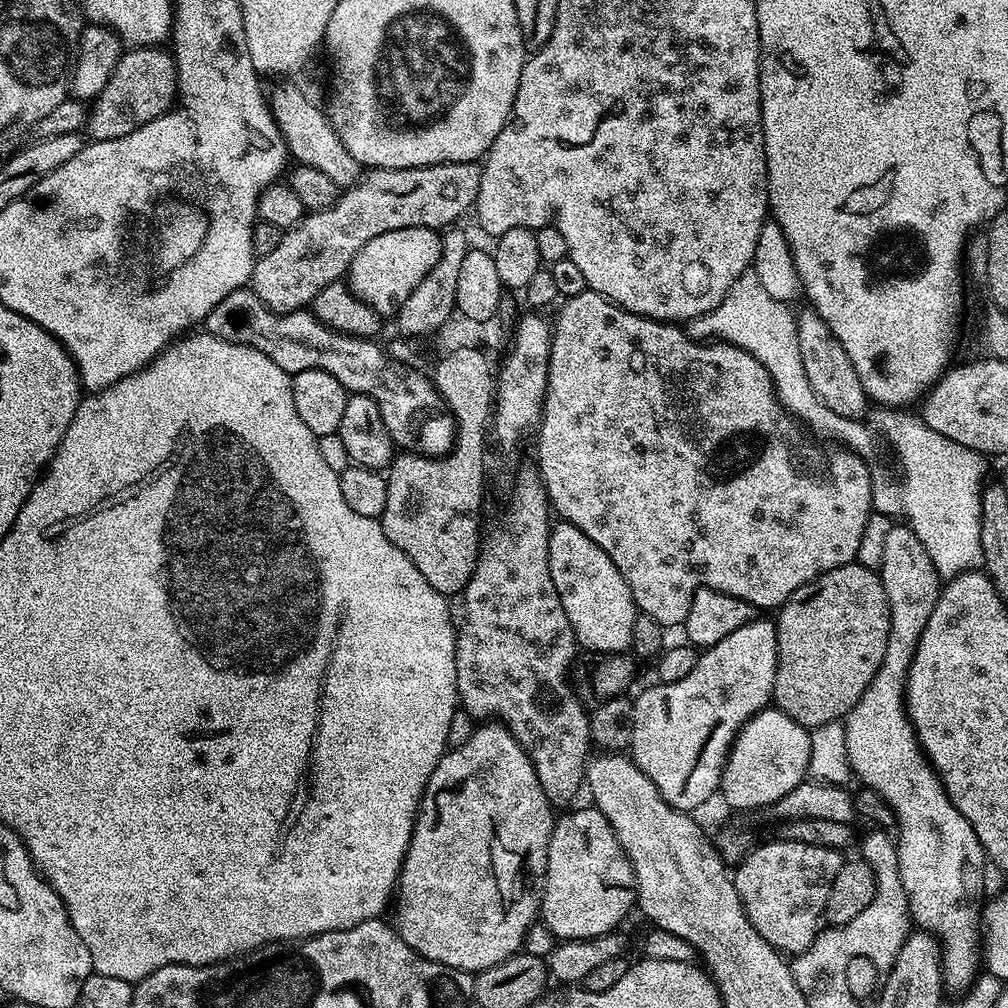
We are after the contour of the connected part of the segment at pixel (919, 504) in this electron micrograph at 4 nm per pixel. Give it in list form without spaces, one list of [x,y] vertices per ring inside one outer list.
[[[884,410],[881,413],[880,428],[884,431],[885,438],[892,443],[892,452],[900,463],[900,508],[904,511],[903,519],[912,528],[912,532],[918,534],[918,542],[926,546],[926,554],[930,554],[934,570],[941,578],[951,578],[959,576],[961,572],[979,569],[984,563],[980,541],[980,492],[986,483],[985,457],[938,434],[938,430],[930,430],[915,415],[907,416],[907,411]]]

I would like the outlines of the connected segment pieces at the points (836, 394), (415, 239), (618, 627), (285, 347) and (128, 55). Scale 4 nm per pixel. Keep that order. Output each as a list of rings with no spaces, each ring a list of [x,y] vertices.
[[[811,306],[804,308],[796,314],[796,337],[807,381],[818,394],[819,400],[834,411],[834,414],[861,419],[865,415],[868,399],[849,355],[842,349],[842,344],[834,338],[828,324],[818,315],[816,309]]]
[[[403,228],[402,230],[390,230],[386,234],[378,234],[378,238],[370,238],[362,250],[354,258],[346,273],[346,283],[352,289],[352,293],[362,302],[369,304],[381,317],[391,317],[410,298],[414,286],[434,270],[434,262],[438,262],[440,253],[441,233],[435,228]]]
[[[556,522],[552,524],[550,534],[550,578],[554,582],[554,590],[558,590],[558,598],[562,598],[562,610],[566,610],[566,618],[570,618],[572,629],[576,635],[577,645],[581,649],[592,654],[624,654],[632,647],[632,635],[634,634],[634,622],[638,615],[638,609],[630,586],[626,578],[610,562],[606,550],[598,546],[578,526]]]
[[[245,286],[226,294],[214,310],[204,319],[203,327],[212,336],[217,336],[220,340],[234,342],[235,344],[245,344],[270,358],[274,366],[282,366],[282,370],[289,374],[295,374],[302,370],[317,368],[326,370],[342,382],[342,386],[349,394],[360,394],[363,388],[372,388],[376,380],[380,380],[380,368],[390,368],[390,360],[382,349],[376,345],[377,341],[372,338],[362,336],[347,336],[345,332],[336,332],[323,324],[310,310],[301,310],[298,312],[275,312],[270,310],[258,298],[258,294],[253,292],[251,287]]]
[[[160,46],[133,48],[121,51],[118,66],[110,74],[110,82],[102,86],[102,94],[91,101],[87,113],[86,136],[89,141],[126,138],[146,122],[158,118],[175,105],[176,57]]]

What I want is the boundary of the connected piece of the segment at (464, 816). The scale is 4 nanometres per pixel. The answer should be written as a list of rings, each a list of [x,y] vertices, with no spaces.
[[[484,722],[473,731],[470,742],[466,746],[448,748],[443,758],[434,766],[430,778],[424,787],[424,797],[420,799],[420,808],[416,812],[416,825],[412,828],[412,837],[400,867],[400,879],[394,889],[394,908],[396,904],[396,920],[394,927],[397,934],[422,958],[430,958],[442,966],[457,968],[463,972],[484,972],[490,966],[498,966],[517,955],[524,947],[526,930],[537,923],[542,895],[544,868],[548,864],[548,847],[552,837],[554,823],[554,806],[546,798],[542,790],[542,782],[538,782],[538,774],[530,762],[523,746],[510,734],[510,730],[499,722]]]

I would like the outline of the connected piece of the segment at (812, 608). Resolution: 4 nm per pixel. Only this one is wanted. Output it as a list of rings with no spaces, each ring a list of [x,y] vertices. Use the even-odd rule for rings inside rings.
[[[857,562],[843,564],[834,570],[823,572],[821,576],[816,576],[810,582],[798,586],[798,590],[794,590],[794,594],[790,594],[788,601],[781,604],[775,613],[774,623],[776,625],[776,677],[774,678],[772,700],[775,707],[785,712],[790,718],[794,718],[794,722],[798,722],[809,730],[831,720],[840,720],[847,716],[849,710],[858,702],[858,698],[862,698],[866,686],[870,684],[878,666],[882,664],[882,654],[886,652],[886,642],[890,634],[890,606],[886,602],[886,590],[882,586],[879,575],[873,569]]]

